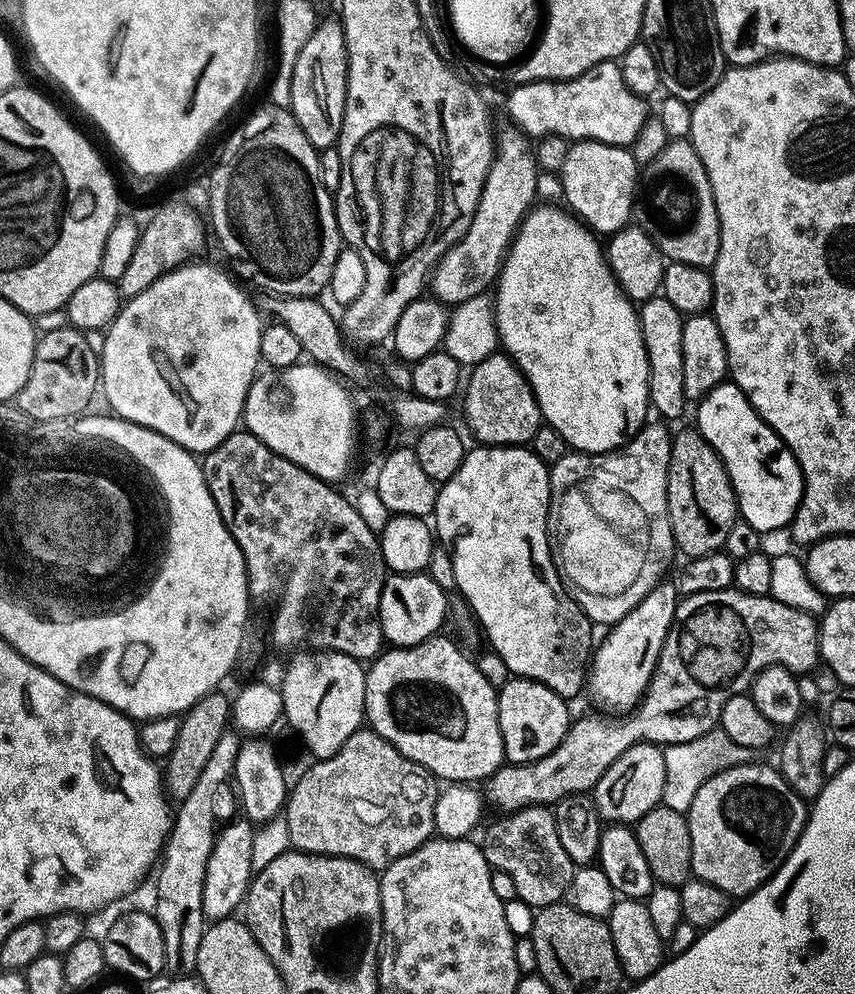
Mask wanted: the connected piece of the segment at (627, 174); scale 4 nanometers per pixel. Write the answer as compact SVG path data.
M597 140L569 143L558 175L563 199L568 199L567 207L593 233L617 232L633 219L638 199L638 165L627 147Z

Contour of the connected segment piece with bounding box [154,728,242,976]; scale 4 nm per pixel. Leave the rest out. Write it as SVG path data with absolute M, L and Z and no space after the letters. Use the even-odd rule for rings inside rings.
M227 728L218 738L210 759L202 774L198 776L194 788L179 803L173 826L165 840L162 857L155 873L156 908L154 915L162 930L165 961L173 975L193 975L197 966L198 948L206 927L203 910L203 888L206 866L216 845L220 824L230 820L237 809L234 775L241 735L235 729Z

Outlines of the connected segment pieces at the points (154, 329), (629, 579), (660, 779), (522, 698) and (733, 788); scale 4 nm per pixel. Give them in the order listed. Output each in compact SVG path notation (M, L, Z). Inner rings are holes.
M189 262L173 268L171 272L166 272L159 276L151 286L146 290L139 292L137 296L131 297L127 301L128 304L117 311L116 316L108 325L104 335L104 349L99 355L100 377L102 381L102 396L108 399L108 404L113 413L122 420L129 420L143 428L154 430L158 434L162 434L166 438L170 438L170 442L174 442L178 446L182 446L187 452L193 454L203 454L214 450L220 443L234 431L241 427L242 417L244 414L244 403L246 402L246 394L250 390L252 381L258 375L258 369L261 367L260 359L260 333L262 331L262 323L260 324L260 316L256 313L248 296L223 272L220 268L215 268L212 264L196 264L200 262Z
M645 423L644 427L624 445L623 448L615 452L601 452L593 454L590 452L569 451L568 455L563 456L557 464L551 465L550 468L550 502L548 503L548 522L550 525L550 536L554 541L554 559L565 577L572 576L576 584L569 583L567 590L578 602L578 606L588 615L588 619L593 625L611 626L617 624L650 590L655 588L661 580L665 579L668 563L672 560L674 545L672 543L672 527L668 517L668 495L666 494L666 482L668 481L668 463L670 462L670 446L672 445L672 436L663 428L665 425Z
M636 744L608 767L594 789L596 810L605 821L632 826L661 803L667 776L663 754L661 745Z
M521 676L508 679L498 689L498 726L502 730L504 758L509 764L533 764L546 758L568 733L569 701L563 700L554 690Z
M753 762L748 764L736 764L730 768L715 772L708 780L702 782L701 788L694 794L694 800L690 802L686 817L690 832L690 854L692 855L691 875L702 882L710 882L710 886L718 886L718 890L725 892L733 898L743 898L759 890L764 883L782 866L782 862L794 850L798 838L802 834L804 825L808 823L809 805L800 797L795 790L784 780L783 774L775 767L768 764Z

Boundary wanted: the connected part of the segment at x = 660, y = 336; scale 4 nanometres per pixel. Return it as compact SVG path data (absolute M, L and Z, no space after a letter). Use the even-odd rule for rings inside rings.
M662 294L643 301L639 305L638 315L648 359L648 403L665 416L665 421L676 420L686 407L682 390L682 326L685 317L674 306L670 306L670 302Z

